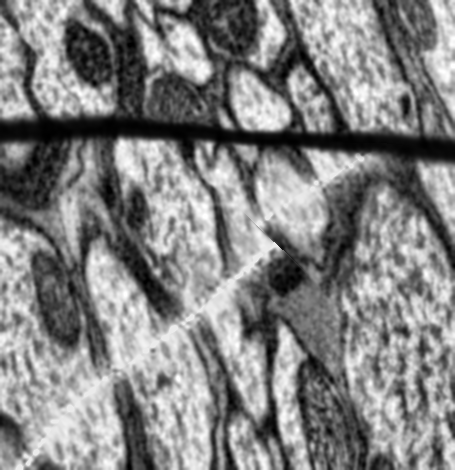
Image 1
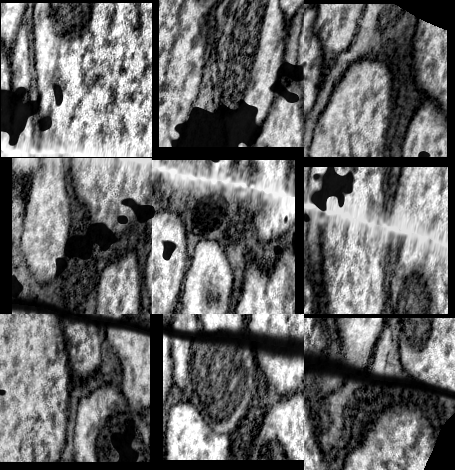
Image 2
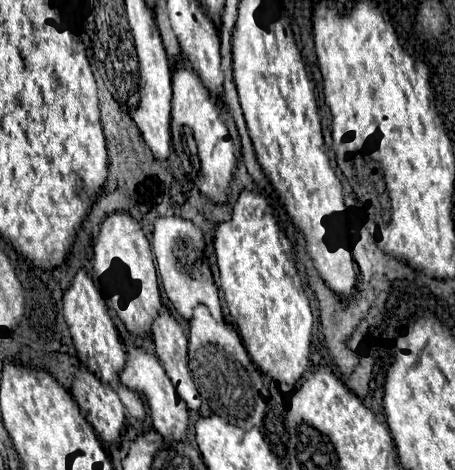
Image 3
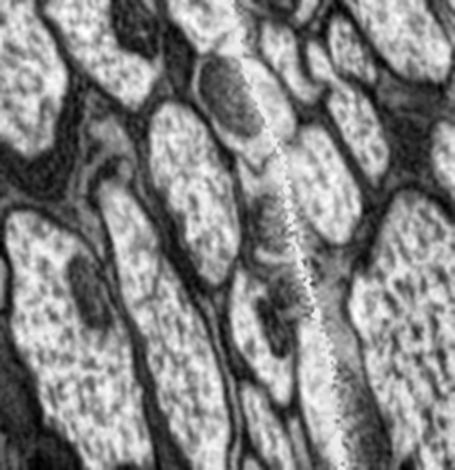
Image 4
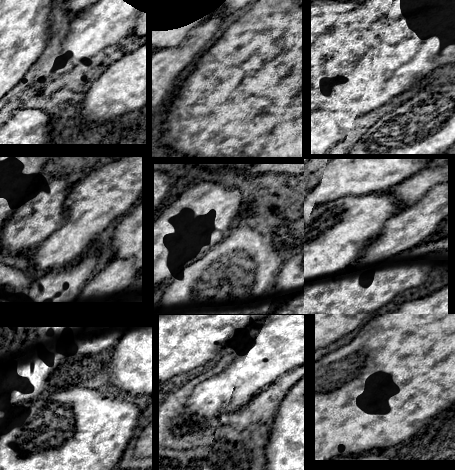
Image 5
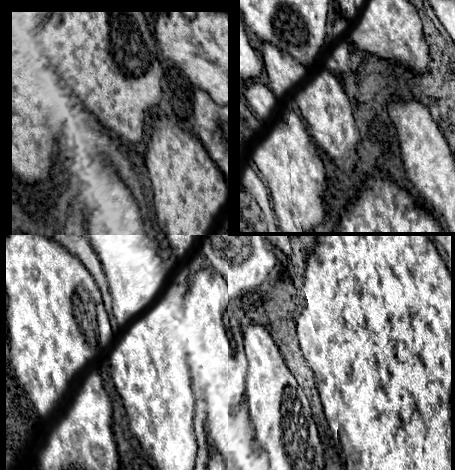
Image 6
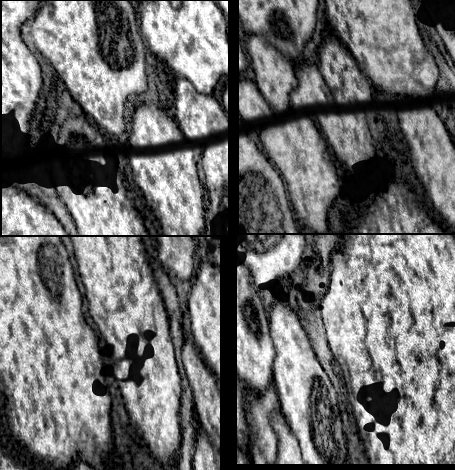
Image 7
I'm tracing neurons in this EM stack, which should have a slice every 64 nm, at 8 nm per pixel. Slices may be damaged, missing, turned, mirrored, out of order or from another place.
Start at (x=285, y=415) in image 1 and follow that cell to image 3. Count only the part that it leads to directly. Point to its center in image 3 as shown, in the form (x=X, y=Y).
(x=153, y=116)

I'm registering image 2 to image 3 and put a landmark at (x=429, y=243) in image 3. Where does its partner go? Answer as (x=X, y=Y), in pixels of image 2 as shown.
(x=446, y=379)

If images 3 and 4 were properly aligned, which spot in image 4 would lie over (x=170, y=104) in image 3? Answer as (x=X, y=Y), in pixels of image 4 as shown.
(x=293, y=373)

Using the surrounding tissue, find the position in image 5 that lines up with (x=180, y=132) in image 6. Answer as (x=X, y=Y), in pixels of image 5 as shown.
(x=113, y=362)

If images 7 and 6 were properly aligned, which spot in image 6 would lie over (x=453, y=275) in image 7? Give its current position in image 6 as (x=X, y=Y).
(x=430, y=273)

